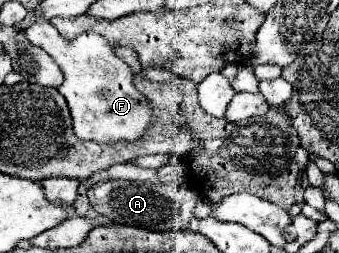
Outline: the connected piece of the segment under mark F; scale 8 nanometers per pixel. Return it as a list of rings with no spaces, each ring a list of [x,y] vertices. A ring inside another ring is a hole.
[[[37,18],[25,36],[33,46],[41,46],[67,76],[67,84],[63,84],[59,92],[69,104],[77,138],[95,142],[139,142],[145,136],[153,120],[153,104],[135,88],[133,70],[113,52],[101,34],[85,32],[75,40],[65,40],[49,20]]]

